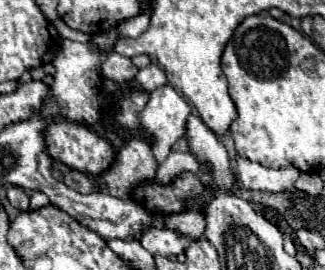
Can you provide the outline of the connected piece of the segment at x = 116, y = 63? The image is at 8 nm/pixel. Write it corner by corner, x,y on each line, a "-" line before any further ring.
110,51
102,63
102,75
112,79
112,81
128,81
132,79
134,75
138,73
136,65
124,57
124,55
118,55
114,51

